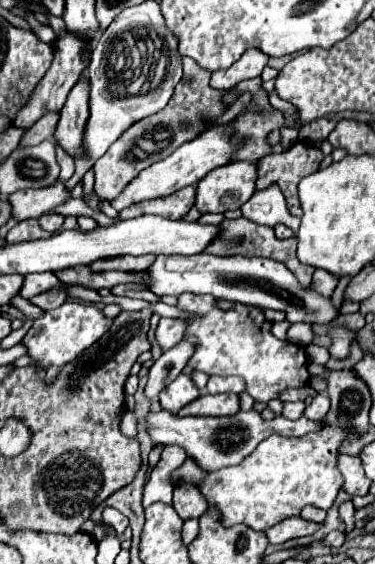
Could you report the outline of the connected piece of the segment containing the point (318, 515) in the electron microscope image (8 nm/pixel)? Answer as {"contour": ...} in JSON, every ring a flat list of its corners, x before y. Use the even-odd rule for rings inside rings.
{"contour":[[306,506,300,516,302,516,304,520,308,520,308,522,316,522,316,524,318,524,318,522,324,522,326,512,320,510,320,508,314,508,314,506]]}

